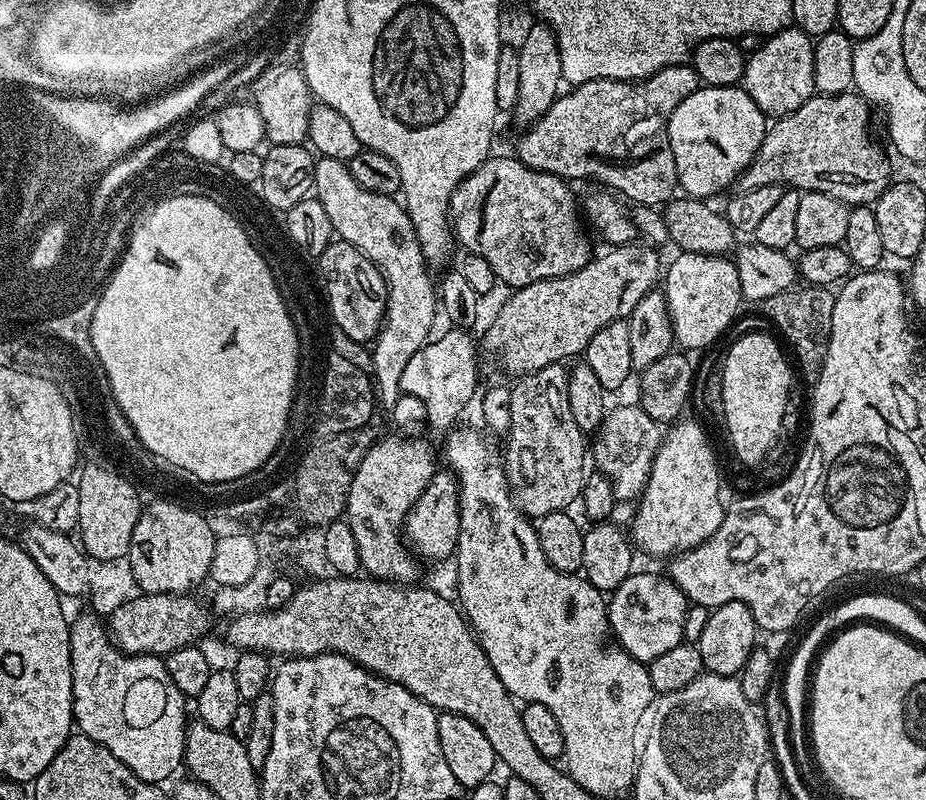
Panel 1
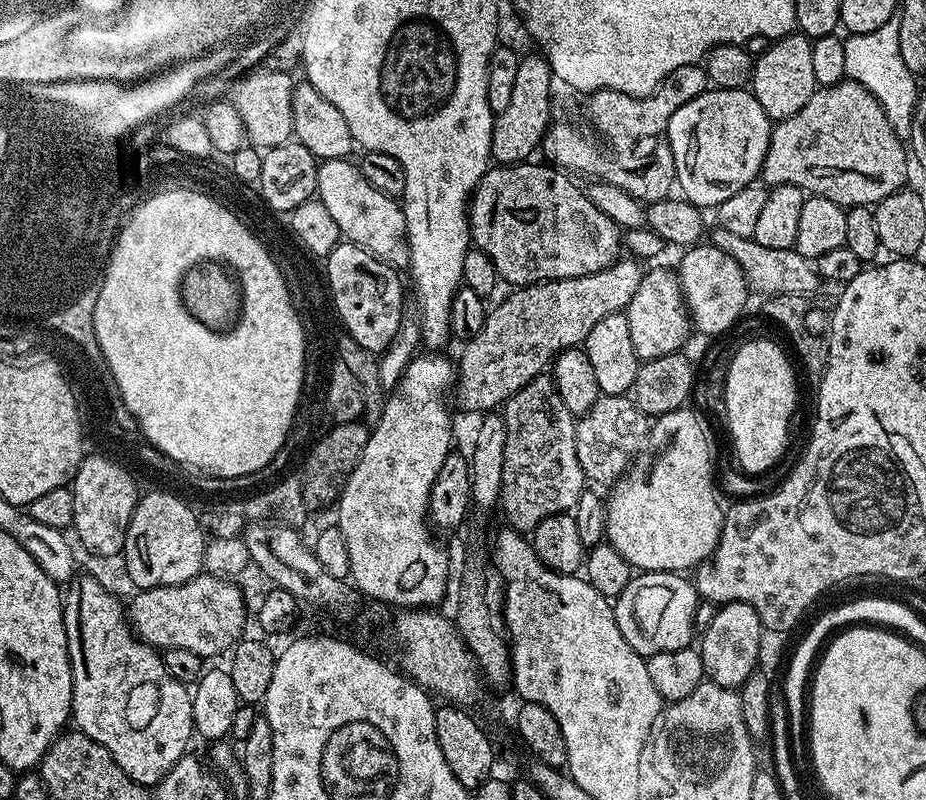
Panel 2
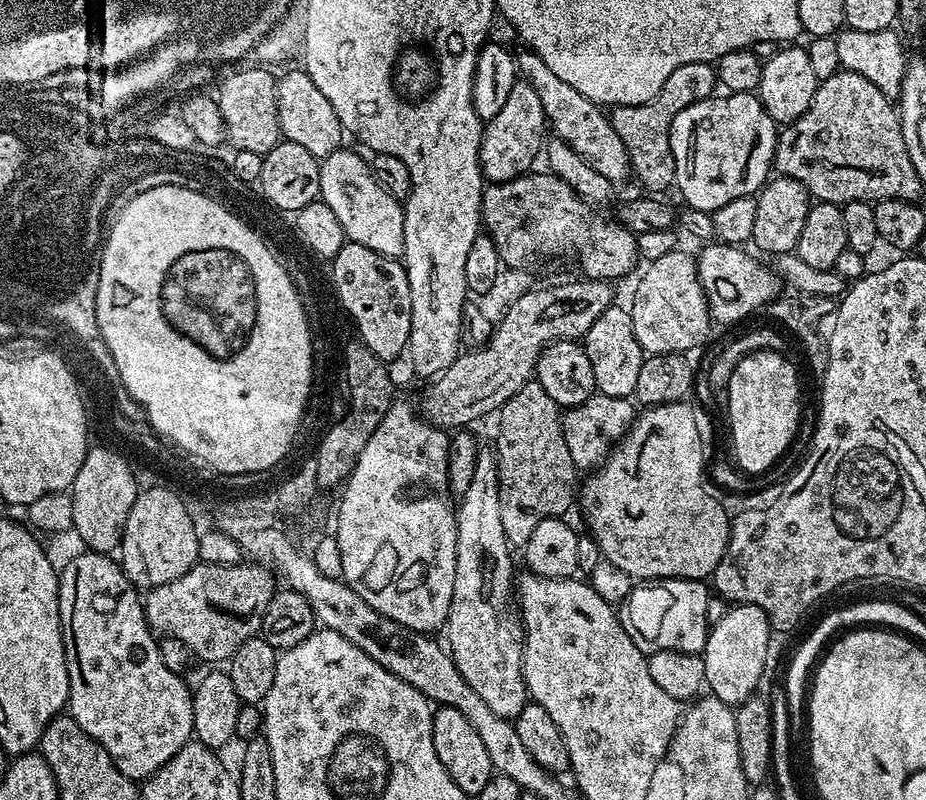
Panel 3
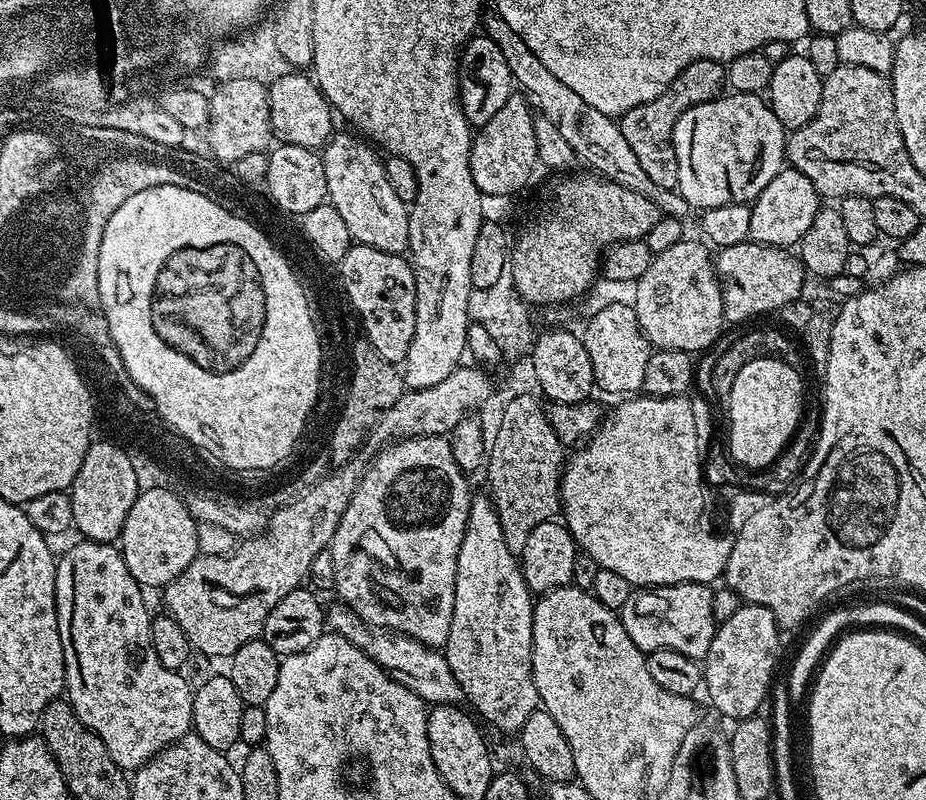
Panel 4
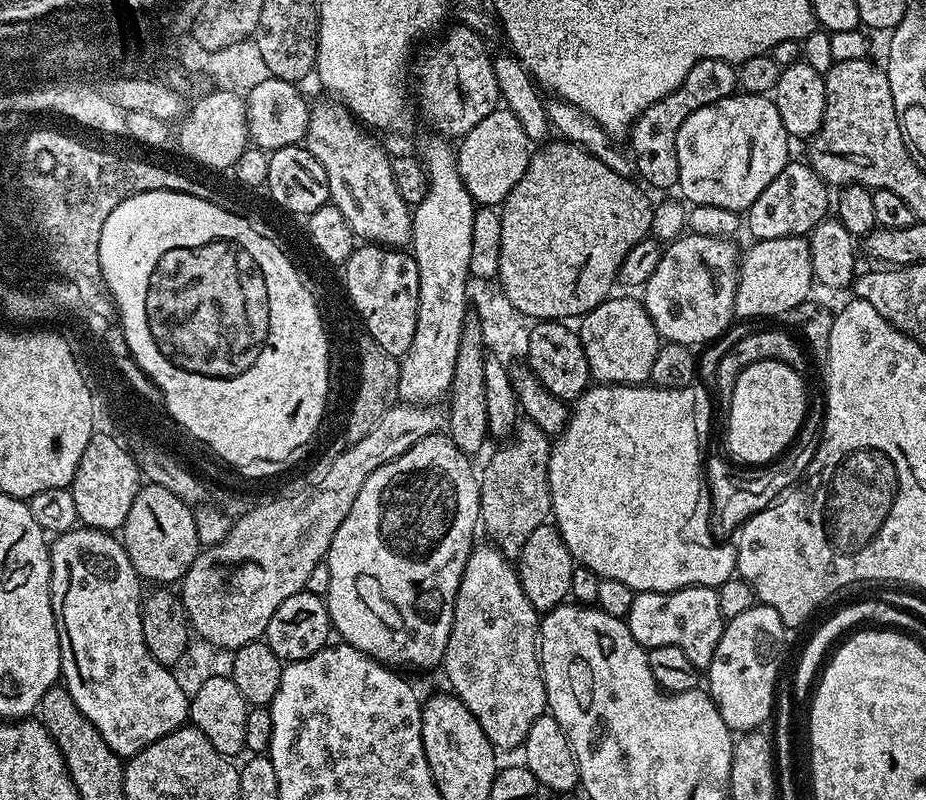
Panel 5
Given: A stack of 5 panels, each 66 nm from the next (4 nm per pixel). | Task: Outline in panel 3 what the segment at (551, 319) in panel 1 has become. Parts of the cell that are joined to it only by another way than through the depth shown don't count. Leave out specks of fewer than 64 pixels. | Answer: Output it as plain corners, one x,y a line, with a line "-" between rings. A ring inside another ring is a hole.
579,279
573,284
556,284
553,288
533,286
522,293
493,327
492,336
484,347
461,351
459,358
429,383
432,385
425,390
424,397
420,400
421,405
419,404
423,419
445,430
460,430
465,426
472,426
468,424
490,415
491,412
493,415
507,400
514,398
514,394
518,394
524,384
533,379
542,350
553,340
576,340
585,336
598,317
606,309
613,307
613,285
607,280

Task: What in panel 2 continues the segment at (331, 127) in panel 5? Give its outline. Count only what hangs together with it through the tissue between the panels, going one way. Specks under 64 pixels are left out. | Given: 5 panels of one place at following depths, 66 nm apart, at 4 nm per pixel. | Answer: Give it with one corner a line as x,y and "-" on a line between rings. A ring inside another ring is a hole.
351,159
325,160
319,165
316,196
326,206
326,210
330,210
330,216
334,218
334,222
338,222
338,230
345,241
362,246
366,251
372,252
378,259
386,261
397,270
409,267
406,218
401,201
382,194
382,190
374,190
374,186
370,186
370,182
362,178
359,167

